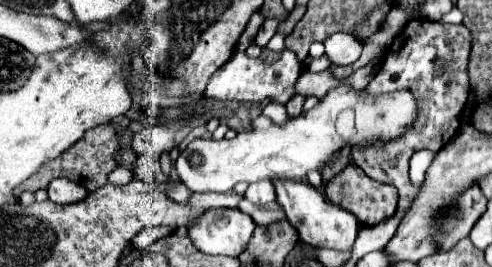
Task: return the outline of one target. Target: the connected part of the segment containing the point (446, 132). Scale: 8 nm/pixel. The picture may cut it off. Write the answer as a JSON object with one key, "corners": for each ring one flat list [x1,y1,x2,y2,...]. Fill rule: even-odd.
{"corners":[[412,19,412,27,404,27,396,41,390,45,390,53,386,55,384,63,380,65,376,77,364,89,368,95,392,93,408,89,418,101,418,119,408,127,404,135,392,139,384,147,380,147,380,155,376,159,368,155,368,151,360,151,360,159,352,159,360,165,370,177,380,179,382,183,392,183,400,191,400,207,408,211,410,201,416,197,418,189,410,185,408,179,408,161,414,151,418,149,432,149,440,151,460,129,462,109,468,101,468,55,472,45,472,31,464,25,444,25,444,23,430,23,426,19],[446,61,452,61,452,73,440,73,438,67]]}

